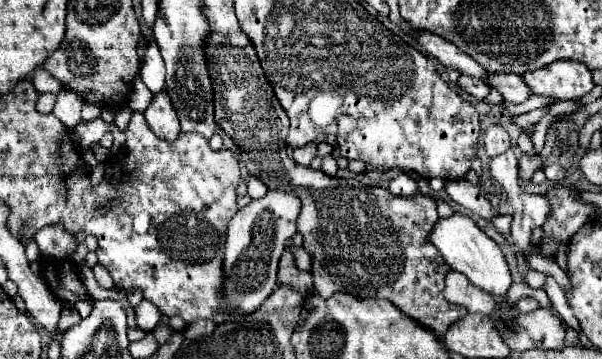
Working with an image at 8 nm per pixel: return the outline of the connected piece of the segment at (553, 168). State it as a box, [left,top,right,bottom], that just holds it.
[544,163,566,183]

